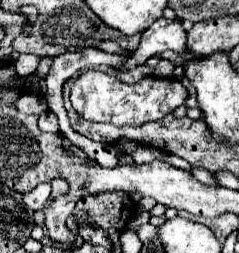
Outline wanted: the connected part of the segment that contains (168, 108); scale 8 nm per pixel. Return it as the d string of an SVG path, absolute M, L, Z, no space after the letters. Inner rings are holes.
M88 70L78 76L72 84L70 102L76 112L80 112L86 120L92 122L110 122L118 128L122 126L142 126L152 120L160 120L172 114L178 106L182 106L188 98L186 88L176 78L160 78L160 76L146 76L136 84L124 84L114 76L106 76L98 70Z

